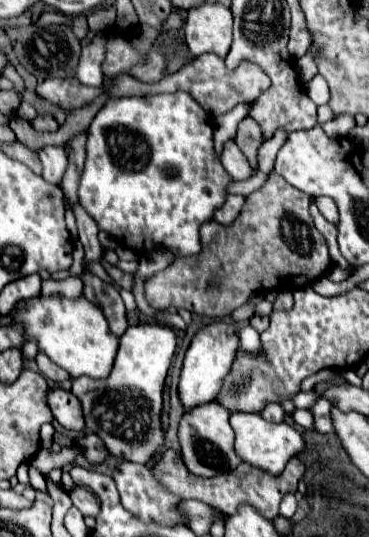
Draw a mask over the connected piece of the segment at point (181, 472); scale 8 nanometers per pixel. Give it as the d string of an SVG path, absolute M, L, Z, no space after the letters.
M167 449L165 453L161 453L161 457L157 461L153 461L149 465L149 469L153 471L153 477L163 485L167 487L169 493L181 497L181 499L199 499L203 503L209 503L211 507L215 509L221 509L225 515L233 515L237 513L237 507L239 503L249 503L251 507L255 507L259 511L259 515L263 515L265 519L273 519L279 515L279 503L283 499L285 493L295 493L297 491L297 483L299 479L303 477L305 473L305 465L301 463L301 459L293 457L285 471L281 475L269 475L267 471L261 471L261 469L255 469L253 465L247 465L247 463L241 463L239 467L235 467L233 471L225 473L225 475L217 475L217 477L197 477L193 475L181 455L175 451L175 449Z

